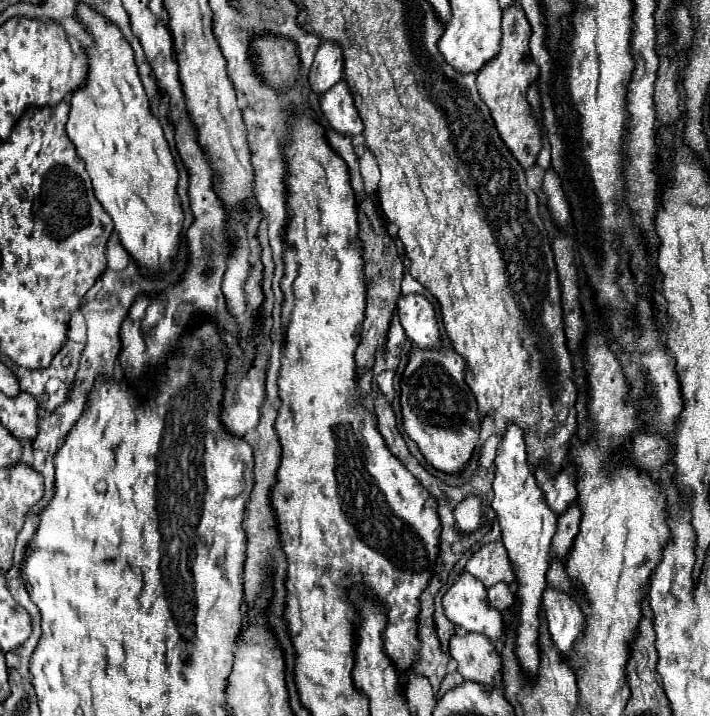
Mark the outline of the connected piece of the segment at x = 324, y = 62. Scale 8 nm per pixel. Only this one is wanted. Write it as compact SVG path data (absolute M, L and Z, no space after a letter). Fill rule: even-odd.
M323 41L313 67L309 71L309 83L313 87L313 91L317 93L325 93L327 89L331 89L337 81L343 79L343 49L337 41Z

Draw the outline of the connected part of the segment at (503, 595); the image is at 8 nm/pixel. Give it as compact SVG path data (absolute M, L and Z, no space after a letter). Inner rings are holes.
M497 583L493 587L487 589L489 595L489 603L497 609L497 611L507 611L511 607L511 589L507 583Z

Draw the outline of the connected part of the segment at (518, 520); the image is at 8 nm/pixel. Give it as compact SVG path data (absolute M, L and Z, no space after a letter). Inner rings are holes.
M515 423L507 425L503 435L497 459L495 459L495 481L493 481L493 509L499 515L499 525L503 531L503 545L509 553L509 559L515 567L515 581L519 585L517 599L521 603L519 609L519 627L517 627L517 655L523 665L523 671L535 675L539 665L539 619L537 611L541 607L541 595L545 591L545 571L551 563L551 541L557 533L557 513L547 505L545 493L539 487L533 467L527 461L527 447L523 439L521 427Z

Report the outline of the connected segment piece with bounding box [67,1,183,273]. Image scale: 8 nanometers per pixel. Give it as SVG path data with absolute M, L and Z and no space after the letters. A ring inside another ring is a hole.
M77 1L75 17L85 25L93 45L85 49L87 55L87 79L85 83L71 93L71 113L67 121L67 135L73 141L77 153L83 157L87 165L87 173L91 175L93 189L101 205L107 209L115 223L115 231L119 235L125 251L139 263L141 269L169 271L169 259L177 253L179 233L183 225L183 211L179 197L175 193L177 187L177 167L169 149L169 143L163 135L159 119L153 115L149 107L147 93L139 79L139 71L135 65L135 55L127 39L123 37L119 25L113 21L105 21L101 13L97 13L85 1Z

